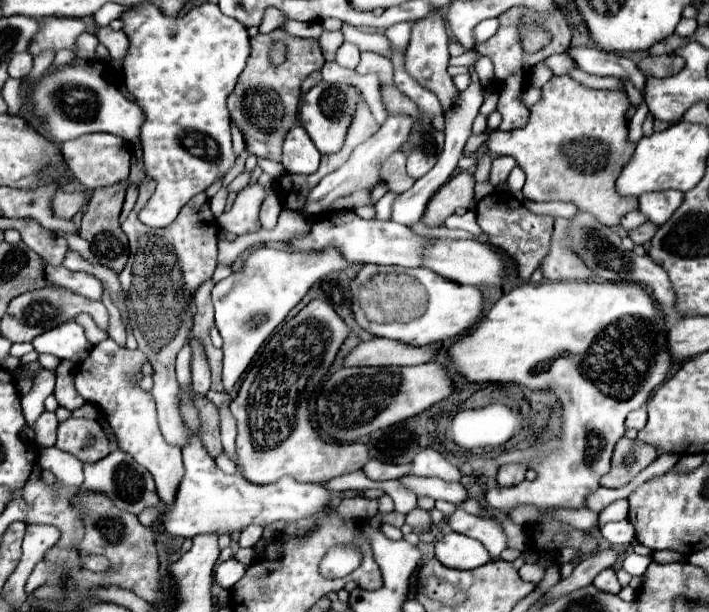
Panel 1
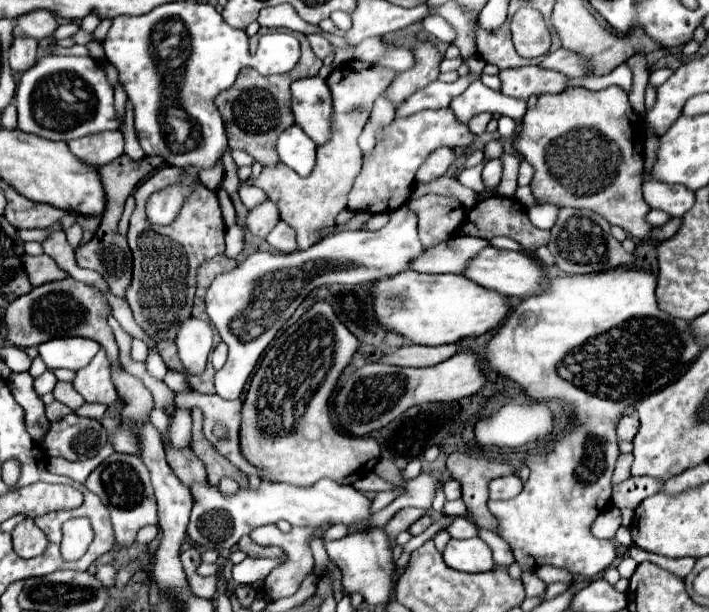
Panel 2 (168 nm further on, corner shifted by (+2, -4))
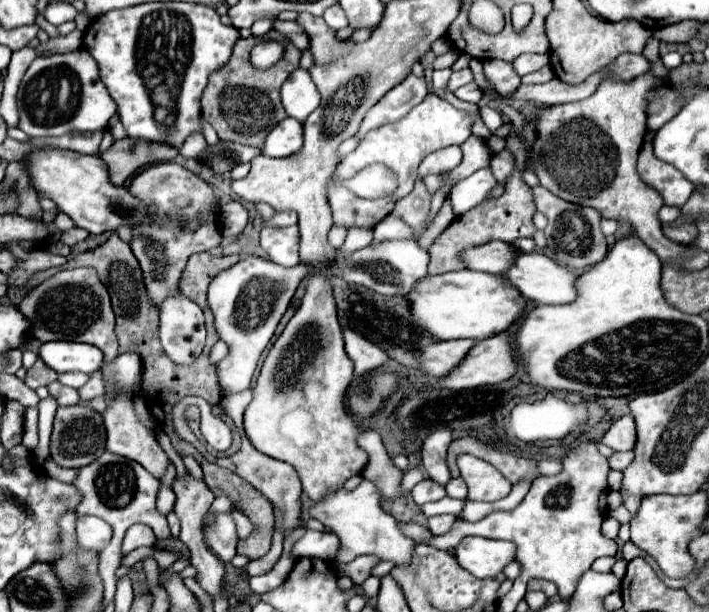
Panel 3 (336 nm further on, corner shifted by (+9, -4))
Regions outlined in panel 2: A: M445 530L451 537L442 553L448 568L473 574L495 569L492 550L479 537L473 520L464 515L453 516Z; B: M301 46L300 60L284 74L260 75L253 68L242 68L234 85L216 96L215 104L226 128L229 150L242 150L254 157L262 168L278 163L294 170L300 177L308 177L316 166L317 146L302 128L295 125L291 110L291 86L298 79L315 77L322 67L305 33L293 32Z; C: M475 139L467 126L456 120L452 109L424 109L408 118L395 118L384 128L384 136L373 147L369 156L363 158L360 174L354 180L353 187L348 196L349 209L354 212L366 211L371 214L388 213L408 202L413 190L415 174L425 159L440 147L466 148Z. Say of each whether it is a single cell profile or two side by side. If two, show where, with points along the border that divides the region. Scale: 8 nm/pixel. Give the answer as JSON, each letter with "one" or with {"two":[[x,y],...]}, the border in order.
{"A":{"two":[[478,536],[464,539],[451,539]]},"B":{"two":[[294,124],[288,126],[277,137],[275,142],[276,152],[280,161]]},"C":"one"}

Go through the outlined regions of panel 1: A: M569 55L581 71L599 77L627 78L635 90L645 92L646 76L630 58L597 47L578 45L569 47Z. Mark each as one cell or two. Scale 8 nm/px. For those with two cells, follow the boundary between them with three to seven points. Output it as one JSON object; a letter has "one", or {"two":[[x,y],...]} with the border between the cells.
{"A":"one"}

